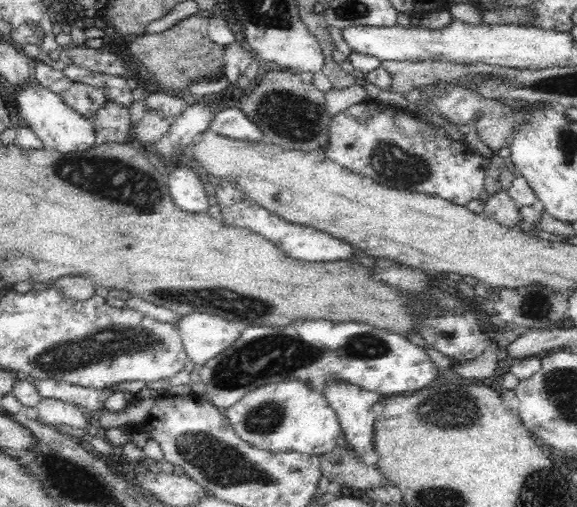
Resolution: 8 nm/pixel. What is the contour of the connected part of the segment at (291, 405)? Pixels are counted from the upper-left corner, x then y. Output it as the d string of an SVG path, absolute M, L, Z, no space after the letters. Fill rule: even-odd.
M298 378L266 383L250 390L234 406L224 410L224 414L242 440L273 452L294 451L317 458L336 446L341 432L336 411L330 407L324 393Z

